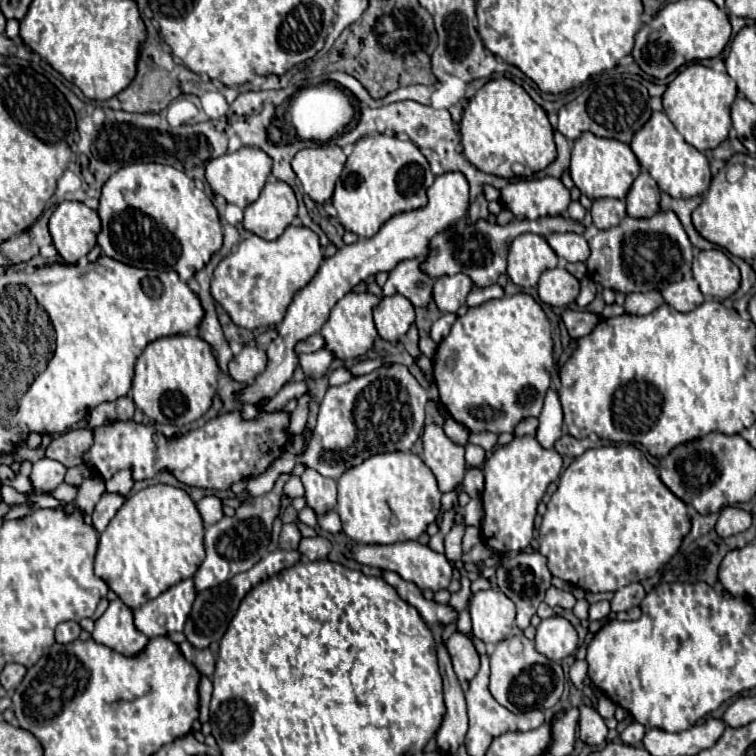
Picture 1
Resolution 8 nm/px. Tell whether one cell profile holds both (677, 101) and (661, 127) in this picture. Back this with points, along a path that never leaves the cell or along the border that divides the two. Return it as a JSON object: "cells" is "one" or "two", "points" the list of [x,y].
{"cells":"two","points":[[663,111],[689,145],[703,153],[709,153]]}

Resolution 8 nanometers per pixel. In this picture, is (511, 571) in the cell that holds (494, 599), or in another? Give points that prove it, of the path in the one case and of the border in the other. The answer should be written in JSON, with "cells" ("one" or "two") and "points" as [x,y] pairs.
{"cells":"two","points":[[496,587],[505,593],[516,605],[516,629]]}

